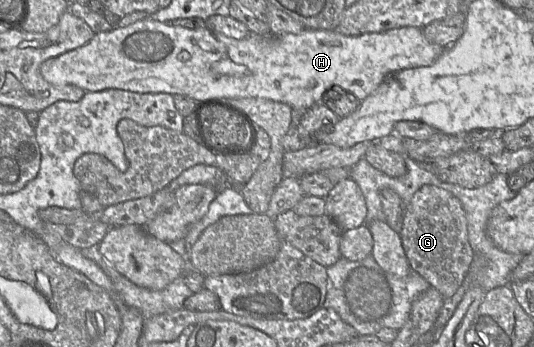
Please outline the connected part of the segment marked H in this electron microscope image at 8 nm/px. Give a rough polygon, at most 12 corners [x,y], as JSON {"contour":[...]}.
{"contour":[[150,17],[45,60],[86,92],[362,101],[446,49],[419,27],[237,40]]}

